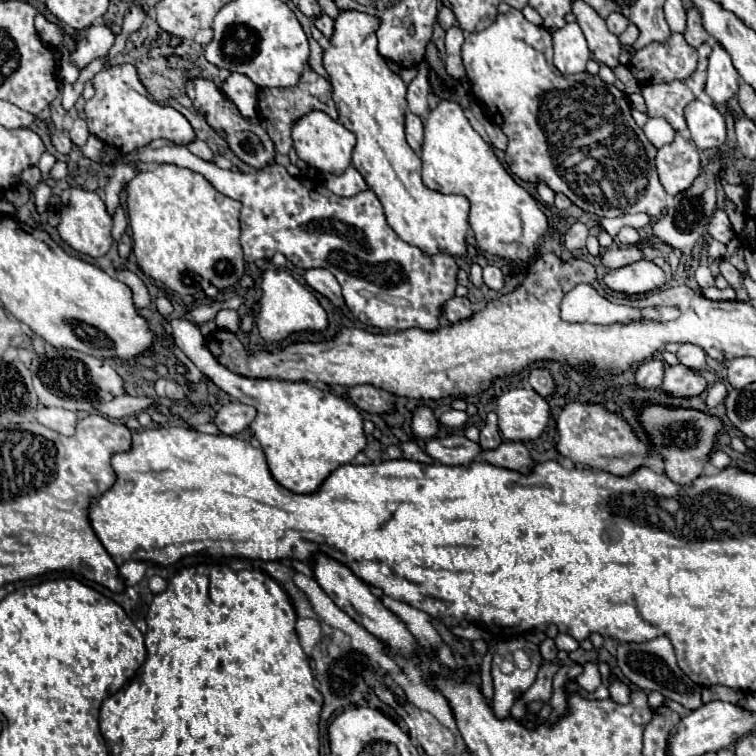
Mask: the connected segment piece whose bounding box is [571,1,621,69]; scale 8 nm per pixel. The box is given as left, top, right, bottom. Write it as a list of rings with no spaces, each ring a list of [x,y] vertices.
[[[583,1],[573,3],[573,15],[577,17],[577,23],[581,25],[585,39],[589,43],[591,53],[595,55],[595,61],[605,63],[607,67],[615,69],[619,63],[619,53],[621,53],[621,41],[617,35],[613,35],[605,21]]]

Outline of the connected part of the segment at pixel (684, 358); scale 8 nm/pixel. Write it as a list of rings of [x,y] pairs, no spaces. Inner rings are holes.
[[[689,343],[681,345],[677,351],[677,359],[695,371],[701,371],[705,367],[705,351],[697,345],[689,345]]]

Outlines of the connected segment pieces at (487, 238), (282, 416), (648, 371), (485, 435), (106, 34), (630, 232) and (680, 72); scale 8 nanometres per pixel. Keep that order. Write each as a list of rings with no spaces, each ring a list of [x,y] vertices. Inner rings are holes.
[[[441,101],[433,111],[429,111],[421,159],[423,183],[429,189],[465,195],[471,201],[469,223],[475,231],[479,249],[509,259],[517,267],[523,267],[531,261],[537,241],[547,231],[547,217],[537,207],[537,201],[503,169],[493,149],[471,127],[457,103]]]
[[[171,319],[171,327],[175,345],[205,377],[209,377],[235,401],[257,409],[257,417],[249,427],[263,447],[271,475],[285,489],[293,493],[313,493],[333,469],[351,463],[353,457],[365,449],[367,441],[363,433],[363,419],[345,399],[333,395],[329,389],[319,389],[303,381],[249,379],[235,375],[209,353],[205,337],[197,325],[183,319]]]
[[[645,361],[637,371],[635,371],[635,383],[641,389],[657,389],[663,379],[663,363],[661,361]]]
[[[489,413],[487,421],[485,421],[485,427],[481,429],[481,441],[479,441],[479,445],[481,445],[483,451],[491,451],[491,449],[497,449],[501,443],[503,443],[503,439],[499,435],[495,415]]]
[[[95,23],[93,27],[87,29],[85,39],[77,43],[75,51],[69,53],[69,61],[77,69],[85,69],[93,59],[105,57],[113,47],[113,43],[115,43],[113,31],[103,23]]]
[[[623,227],[623,229],[619,231],[617,239],[619,239],[623,245],[639,245],[639,243],[643,241],[641,235],[639,235],[633,227]]]
[[[671,33],[665,43],[649,43],[631,57],[631,73],[643,83],[669,83],[685,79],[695,71],[697,51],[687,45],[681,33]]]

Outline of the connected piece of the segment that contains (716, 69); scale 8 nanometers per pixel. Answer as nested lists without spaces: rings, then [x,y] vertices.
[[[713,43],[713,51],[709,55],[707,69],[707,85],[705,91],[713,99],[715,105],[725,105],[739,89],[739,73],[731,63],[729,53],[721,47],[721,43]]]

